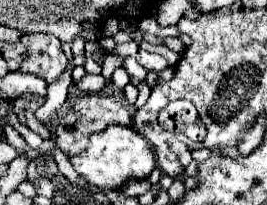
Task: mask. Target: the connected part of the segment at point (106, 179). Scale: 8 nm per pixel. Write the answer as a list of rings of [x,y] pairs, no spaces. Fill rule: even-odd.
[[[110,125],[104,131],[92,133],[86,153],[70,157],[70,161],[88,183],[108,189],[118,189],[128,179],[146,179],[156,167],[150,143],[134,127],[120,127],[120,125]]]

